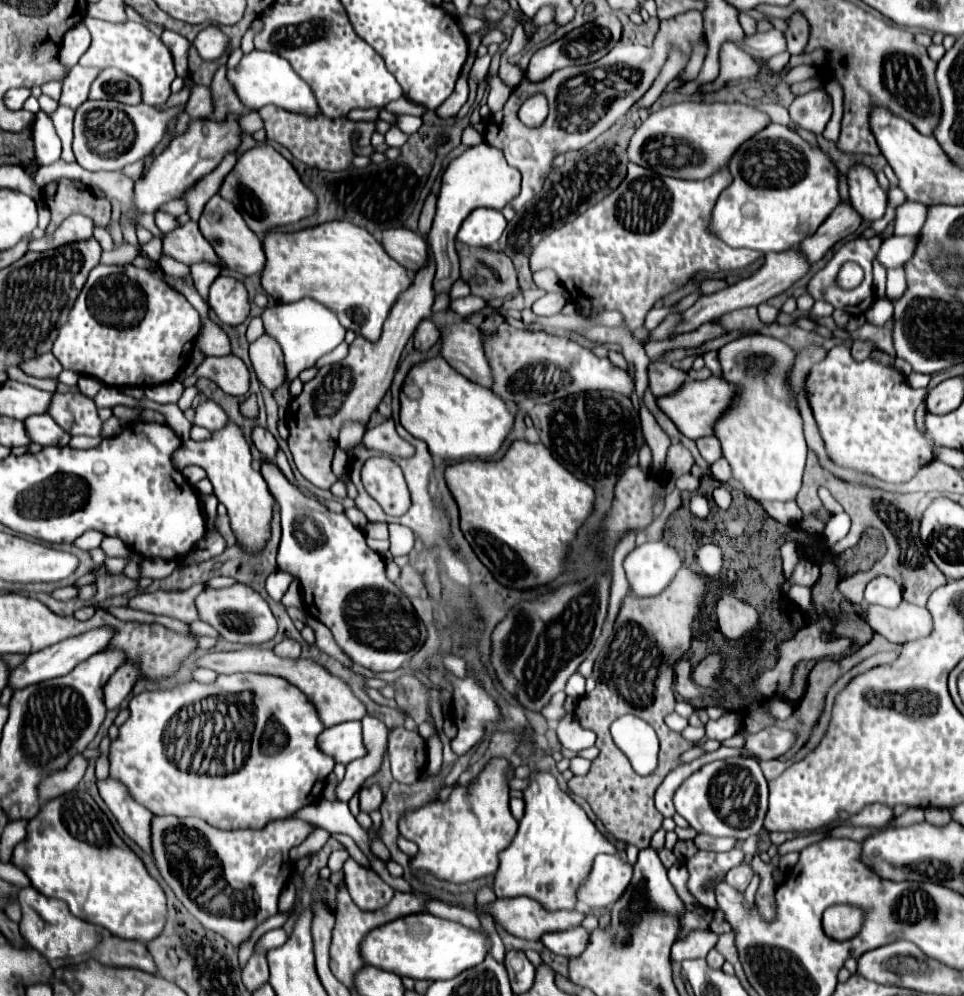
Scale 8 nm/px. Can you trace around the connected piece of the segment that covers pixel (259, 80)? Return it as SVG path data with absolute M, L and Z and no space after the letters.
M253 50L249 54L243 54L241 62L235 68L227 70L227 80L233 86L235 94L239 96L241 104L247 106L249 110L259 110L267 104L275 104L279 108L287 108L291 112L303 112L303 114L309 114L309 116L317 116L321 112L313 92L307 86L307 82L303 82L293 72L289 62L281 56L277 56L275 52Z

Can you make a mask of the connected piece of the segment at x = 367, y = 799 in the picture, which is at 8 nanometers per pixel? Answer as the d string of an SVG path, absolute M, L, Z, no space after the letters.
M371 786L371 788L365 788L363 792L359 792L359 808L361 812L373 812L381 806L383 802L383 792L379 786Z

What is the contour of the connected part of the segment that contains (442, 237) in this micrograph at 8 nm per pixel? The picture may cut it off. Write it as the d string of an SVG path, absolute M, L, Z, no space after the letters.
M485 142L465 150L459 158L455 158L445 174L443 174L443 190L439 192L437 198L437 214L433 220L433 228L429 232L429 244L437 262L437 274L433 280L435 292L449 292L451 284L459 278L459 258L455 252L455 234L461 226L461 222L471 214L475 208L493 208L493 210L503 210L509 200L513 200L519 192L521 186L521 174L517 168L509 166L505 156L501 152Z

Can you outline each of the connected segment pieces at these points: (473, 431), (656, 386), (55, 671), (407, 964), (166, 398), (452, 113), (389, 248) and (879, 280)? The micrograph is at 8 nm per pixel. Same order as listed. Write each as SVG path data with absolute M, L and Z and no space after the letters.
M441 356L415 364L401 390L401 426L415 438L423 440L431 454L445 460L469 460L469 458L491 458L503 444L505 436L513 426L505 402L489 388L465 380L453 370Z
M651 362L647 366L647 378L653 396L667 396L687 382L687 374L683 370L673 368L667 362L657 362L657 364Z
M97 628L97 630L89 630L89 632L85 632L81 636L75 636L75 638L67 638L63 642L59 642L59 644L53 644L53 646L45 648L45 650L29 654L23 664L19 664L17 668L11 670L7 686L13 688L13 690L21 690L21 688L27 688L31 684L39 684L43 680L51 680L55 676L69 674L79 662L83 662L85 658L101 652L101 648L105 648L109 644L109 640L111 640L109 634L111 634L109 628Z
M429 912L409 914L405 918L393 920L389 926L379 926L361 940L361 956L367 966L375 966L397 976L407 976L413 980L447 980L455 978L467 968L483 962L487 936L483 932L473 932L457 922L437 918Z
M171 380L167 384L145 388L145 396L157 404L177 404L185 386L179 380Z
M459 76L453 94L451 94L451 96L435 110L435 114L437 114L439 118L443 118L443 120L445 120L445 118L455 118L457 112L461 110L461 106L467 102L467 98L469 98L469 86L467 86L467 80L465 80L463 76Z
M391 228L389 232L383 232L381 246L407 272L419 270L427 260L425 240L407 228Z
M875 259L873 261L873 284L878 297L885 296L887 272L885 268Z

